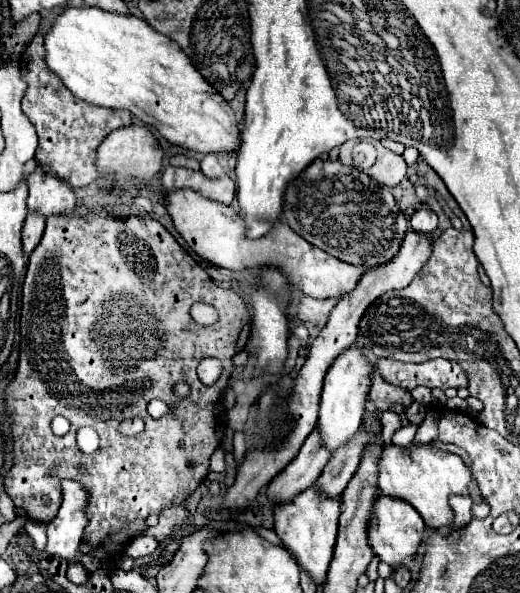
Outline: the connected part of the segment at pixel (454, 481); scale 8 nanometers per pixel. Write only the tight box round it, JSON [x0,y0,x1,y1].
[379,445,471,529]

